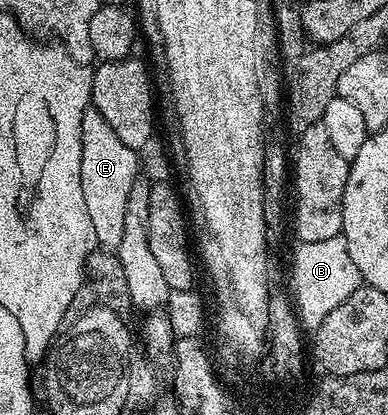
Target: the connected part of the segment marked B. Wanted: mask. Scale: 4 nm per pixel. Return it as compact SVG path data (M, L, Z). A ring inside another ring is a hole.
M340 235L330 237L330 241L297 242L292 255L292 291L294 310L303 326L315 329L326 321L326 315L338 309L350 293L362 286L358 265L350 257L350 249Z

